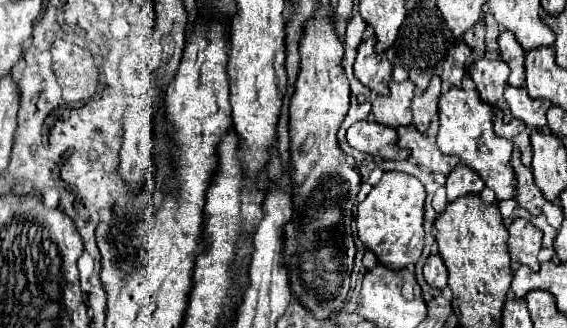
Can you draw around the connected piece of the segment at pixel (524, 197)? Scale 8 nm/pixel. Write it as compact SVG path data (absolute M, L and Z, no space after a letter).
M514 148L512 152L512 160L510 160L512 168L514 168L514 174L516 174L516 180L518 180L518 186L516 186L516 202L526 208L532 216L538 216L542 212L542 206L546 202L544 194L540 192L540 188L534 184L534 178L532 178L532 170L526 168L522 162L520 162L520 150Z

